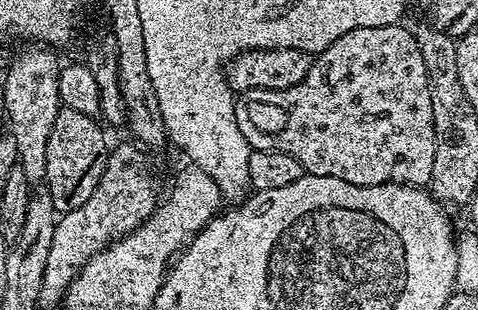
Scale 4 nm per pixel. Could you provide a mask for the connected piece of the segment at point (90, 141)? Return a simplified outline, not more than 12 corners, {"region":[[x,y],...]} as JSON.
{"region":[[61,106],[44,183],[58,213],[102,181],[110,142],[93,116]]}

